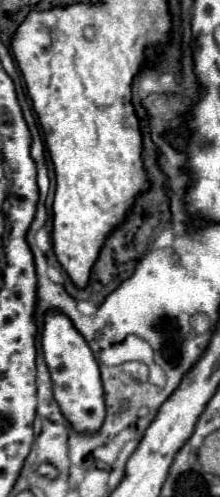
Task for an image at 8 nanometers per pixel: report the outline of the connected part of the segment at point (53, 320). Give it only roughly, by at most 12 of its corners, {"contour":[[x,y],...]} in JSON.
{"contour":[[59,311],[41,347],[53,397],[77,433],[105,421],[99,363]]}

